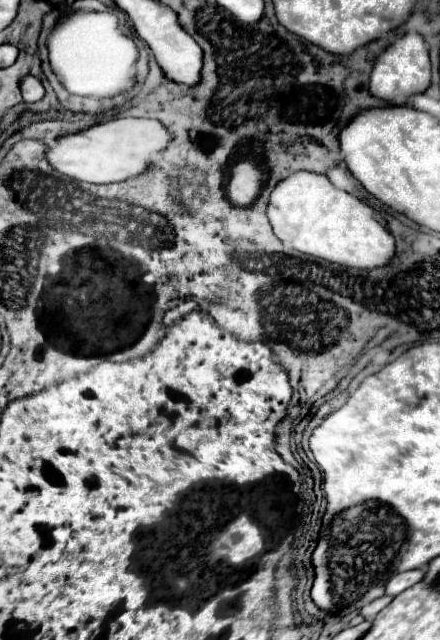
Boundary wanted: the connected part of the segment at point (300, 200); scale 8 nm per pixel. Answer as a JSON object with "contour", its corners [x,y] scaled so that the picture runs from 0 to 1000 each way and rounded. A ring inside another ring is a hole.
{"contour":[[[670,267],[634,283],[611,308],[607,342],[639,377],[657,377],[675,392],[752,411],[848,420],[880,414],[898,392],[880,345],[816,308],[766,295],[730,270]]]}

